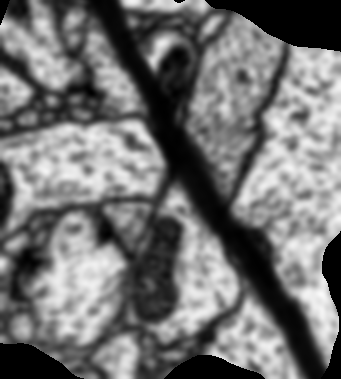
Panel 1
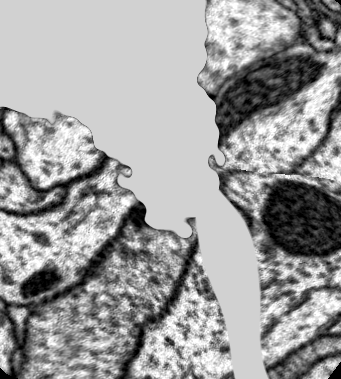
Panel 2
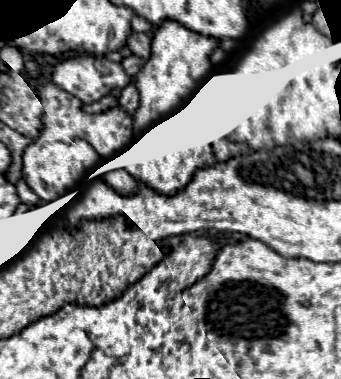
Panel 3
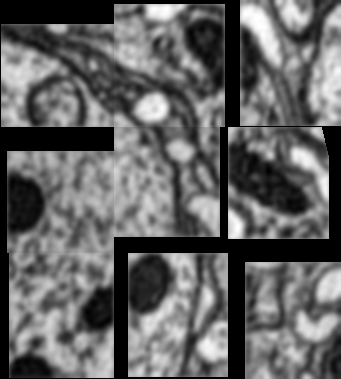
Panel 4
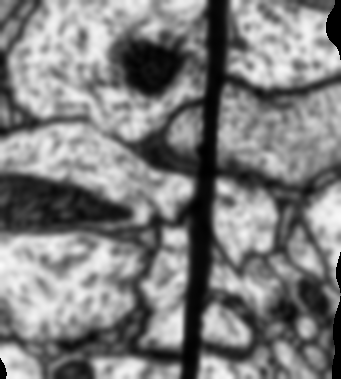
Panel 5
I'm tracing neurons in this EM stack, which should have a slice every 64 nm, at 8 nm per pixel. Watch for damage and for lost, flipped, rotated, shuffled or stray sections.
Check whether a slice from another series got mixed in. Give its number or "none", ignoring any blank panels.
4

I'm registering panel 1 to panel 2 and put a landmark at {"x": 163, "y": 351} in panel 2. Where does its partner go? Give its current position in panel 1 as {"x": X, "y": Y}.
{"x": 295, "y": 110}

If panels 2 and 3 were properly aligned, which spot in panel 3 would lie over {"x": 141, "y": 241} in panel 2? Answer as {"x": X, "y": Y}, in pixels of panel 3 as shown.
{"x": 121, "y": 240}

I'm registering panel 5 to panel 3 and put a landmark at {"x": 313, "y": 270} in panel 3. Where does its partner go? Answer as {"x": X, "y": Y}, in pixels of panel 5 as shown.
{"x": 92, "y": 112}

